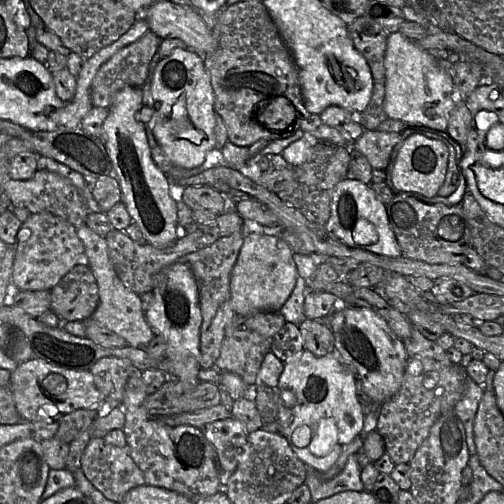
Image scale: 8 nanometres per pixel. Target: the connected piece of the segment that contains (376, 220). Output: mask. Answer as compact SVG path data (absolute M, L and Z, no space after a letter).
M345 178L335 186L326 231L331 232L350 248L363 249L394 258L402 255L402 249L388 220L386 204L377 197L370 184L356 179Z

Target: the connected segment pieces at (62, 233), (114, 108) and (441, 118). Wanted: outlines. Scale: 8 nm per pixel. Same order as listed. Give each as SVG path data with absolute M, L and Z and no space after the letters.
M50 212L31 214L17 234L12 284L18 290L50 291L85 255L77 229L67 220Z
M126 86L119 90L108 108L109 113L103 123L102 141L112 162L112 177L118 180L121 189L121 202L141 230L146 244L163 249L178 239L180 227L176 202L170 195L171 180L152 159L146 124L136 120L136 114L143 106L141 87Z
M399 31L388 35L384 55L385 96L384 111L388 118L406 123L421 123L424 126L446 130L451 111L457 99L454 83L429 51Z

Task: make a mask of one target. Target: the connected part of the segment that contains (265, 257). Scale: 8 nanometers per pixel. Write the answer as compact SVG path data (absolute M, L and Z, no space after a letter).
M249 233L243 239L230 278L231 304L236 315L279 311L293 291L298 277L292 250L279 236Z

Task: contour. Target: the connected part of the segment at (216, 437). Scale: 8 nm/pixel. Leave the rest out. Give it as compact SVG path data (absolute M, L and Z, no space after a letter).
M233 417L208 423L200 430L215 449L219 481L225 487L240 462L249 433L243 423Z

